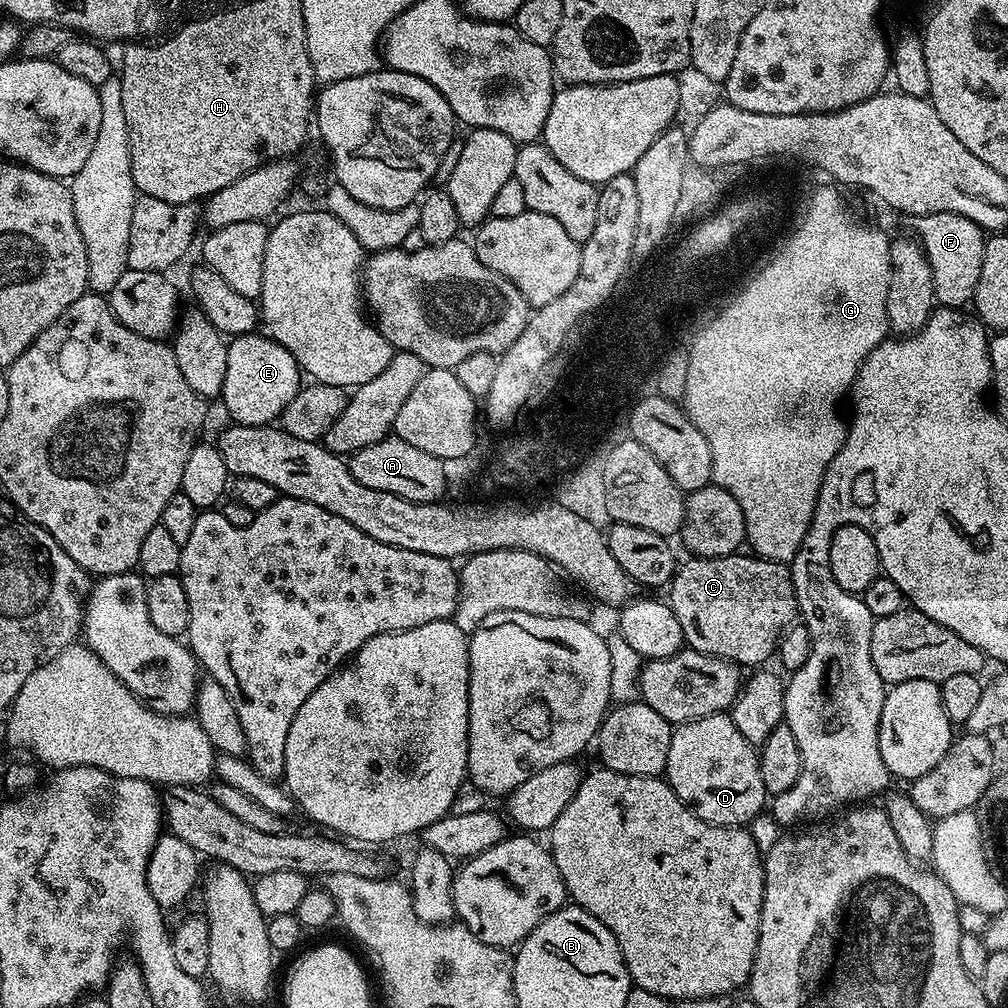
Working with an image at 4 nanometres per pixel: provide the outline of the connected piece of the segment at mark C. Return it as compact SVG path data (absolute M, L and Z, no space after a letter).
M733 554L731 556L698 556L688 558L676 569L676 575L667 585L667 603L672 605L682 626L684 643L691 651L701 652L707 656L717 656L731 664L760 666L763 660L773 659L780 639L786 629L797 619L796 595L792 585L789 565L755 554Z

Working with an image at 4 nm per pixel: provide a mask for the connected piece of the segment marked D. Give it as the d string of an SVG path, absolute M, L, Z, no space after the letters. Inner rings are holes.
M731 715L703 716L679 725L670 738L664 772L681 802L711 824L748 826L765 811L760 757L753 744L738 734Z

